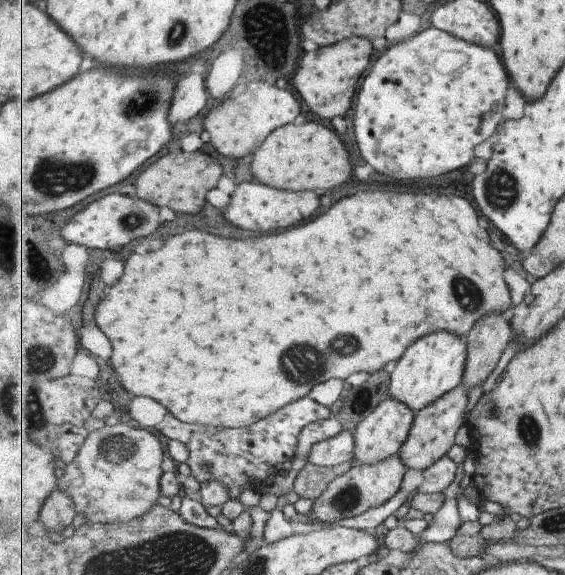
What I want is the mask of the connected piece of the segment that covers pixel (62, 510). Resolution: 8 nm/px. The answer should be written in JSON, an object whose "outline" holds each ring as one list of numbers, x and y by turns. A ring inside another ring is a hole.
{"outline":[[57,488,46,500,41,511,41,527,59,534,67,526,73,524,77,512,74,500,67,493,63,493]]}

